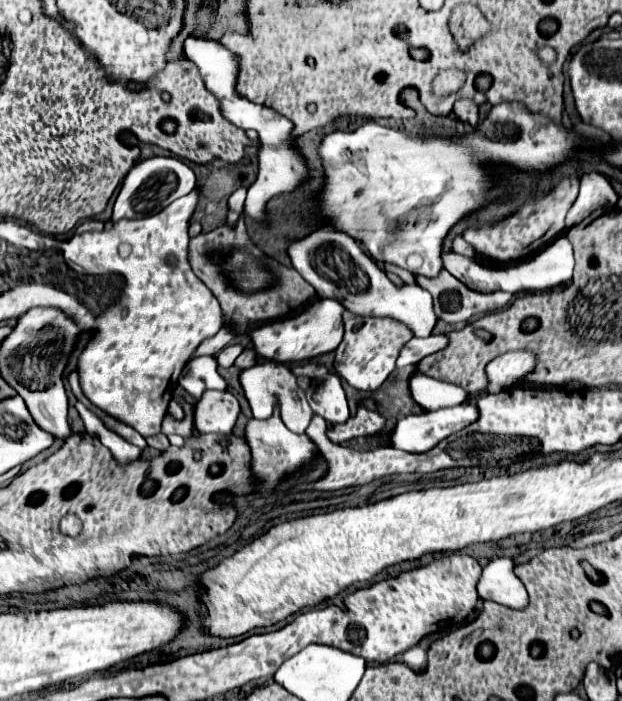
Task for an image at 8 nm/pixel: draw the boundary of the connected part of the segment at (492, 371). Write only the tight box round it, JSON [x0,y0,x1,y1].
[486,350,536,394]

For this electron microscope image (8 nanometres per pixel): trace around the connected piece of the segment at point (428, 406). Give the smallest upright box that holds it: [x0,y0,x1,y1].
[410,370,470,412]

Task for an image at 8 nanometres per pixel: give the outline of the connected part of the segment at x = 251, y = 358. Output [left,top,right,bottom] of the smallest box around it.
[235,349,257,370]

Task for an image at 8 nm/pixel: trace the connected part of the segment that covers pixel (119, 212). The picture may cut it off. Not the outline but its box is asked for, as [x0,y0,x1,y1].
[106,156,196,228]

